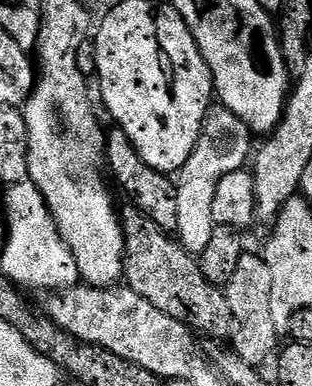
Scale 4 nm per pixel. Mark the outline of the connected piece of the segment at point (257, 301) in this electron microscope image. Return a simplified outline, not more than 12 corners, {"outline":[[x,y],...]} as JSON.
{"outline":[[244,252],[225,286],[245,363],[263,367],[280,348],[273,274]]}

